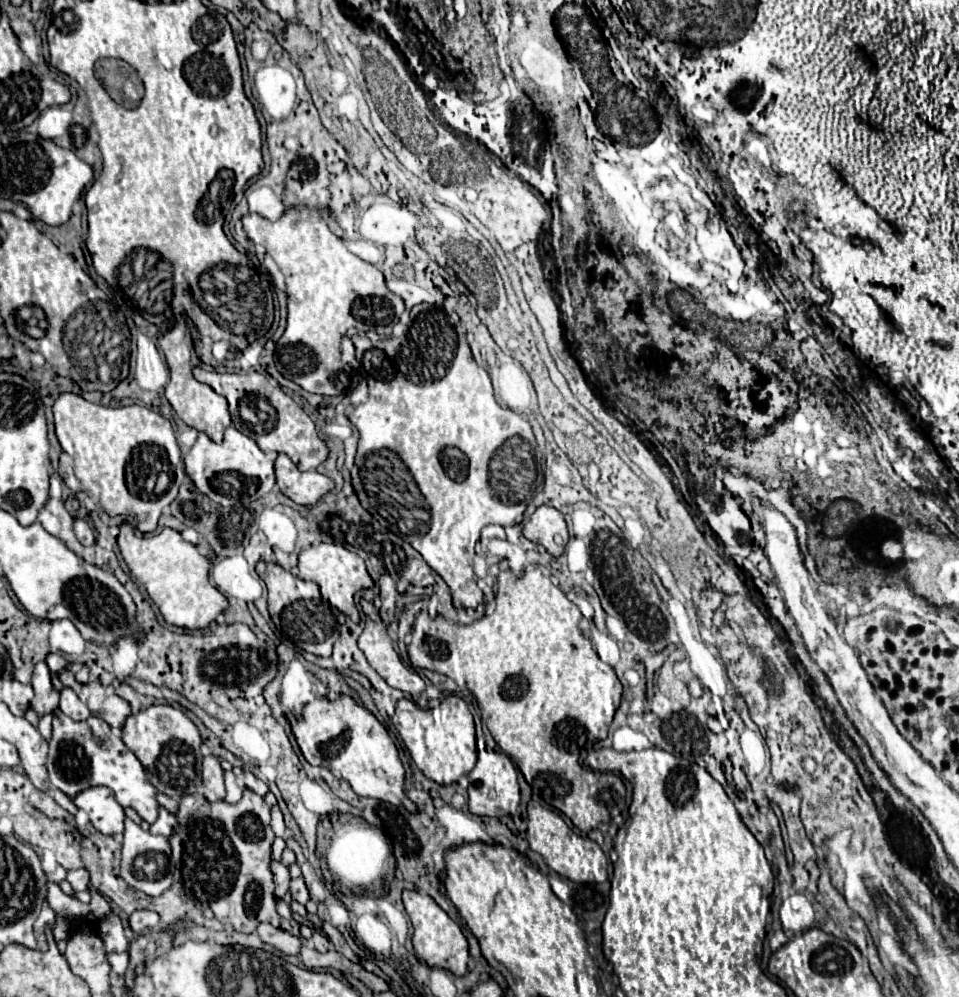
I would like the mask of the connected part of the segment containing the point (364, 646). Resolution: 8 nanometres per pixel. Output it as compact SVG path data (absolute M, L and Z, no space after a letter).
M364 602L362 608L364 608L364 612L366 612L366 628L364 628L364 632L362 632L360 640L358 640L358 646L360 646L360 650L366 654L370 666L372 666L392 688L398 688L398 690L406 692L419 707L426 708L428 698L424 680L422 680L412 668L408 668L408 666L404 666L404 664L400 662L398 654L396 654L394 648L392 648L392 640L390 640L390 636L388 636L388 632L386 632L386 624L380 620L376 606Z

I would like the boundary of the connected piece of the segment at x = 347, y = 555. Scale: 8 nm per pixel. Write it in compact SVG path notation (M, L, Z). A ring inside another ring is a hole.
M318 544L318 546L310 546L306 550L300 552L298 558L298 578L302 580L312 580L320 586L322 598L328 600L334 608L338 608L342 614L350 616L354 622L360 620L358 608L354 604L354 594L358 590L364 588L372 588L374 582L370 578L370 574L366 572L366 564L358 554L352 554L350 550L346 550L344 546L336 546L336 544Z

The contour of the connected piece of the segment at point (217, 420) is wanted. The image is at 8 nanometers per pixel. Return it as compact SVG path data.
M184 324L180 326L174 326L168 334L160 336L158 338L158 344L166 356L166 362L168 362L168 368L170 368L170 382L166 386L166 398L168 402L172 404L176 416L186 422L188 426L196 428L198 432L204 432L208 434L216 444L220 444L224 440L224 430L228 426L232 426L232 420L230 420L230 412L228 412L228 402L224 396L216 394L210 386L198 382L194 376L192 376L192 364L190 364L190 348L186 346L184 342Z

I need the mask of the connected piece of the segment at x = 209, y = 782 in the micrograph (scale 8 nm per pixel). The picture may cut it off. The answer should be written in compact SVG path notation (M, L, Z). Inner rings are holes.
M212 754L204 756L204 764L202 764L202 794L210 800L210 802L218 802L226 798L226 788L224 788L224 770L220 766L220 760Z

